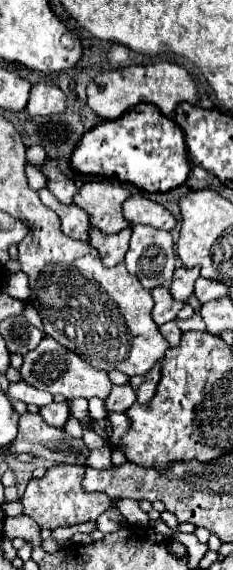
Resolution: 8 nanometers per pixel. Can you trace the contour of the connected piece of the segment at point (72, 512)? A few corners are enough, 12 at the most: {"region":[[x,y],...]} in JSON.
{"region":[[85,467],[31,479],[23,513],[57,529],[95,521],[111,499],[81,489]]}

